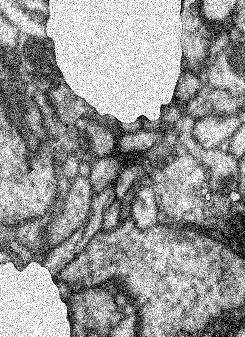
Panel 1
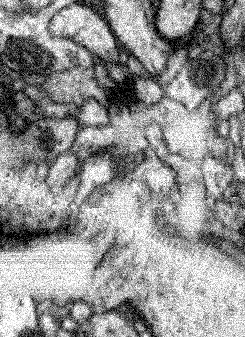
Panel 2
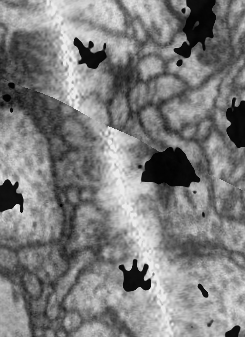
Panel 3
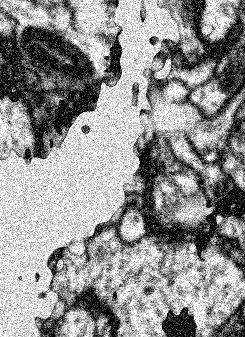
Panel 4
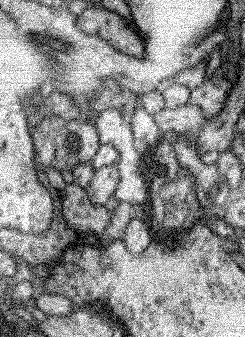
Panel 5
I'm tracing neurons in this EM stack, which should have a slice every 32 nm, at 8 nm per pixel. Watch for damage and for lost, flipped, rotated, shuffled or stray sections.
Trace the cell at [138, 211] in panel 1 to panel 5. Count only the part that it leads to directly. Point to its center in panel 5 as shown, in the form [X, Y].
[138, 239]

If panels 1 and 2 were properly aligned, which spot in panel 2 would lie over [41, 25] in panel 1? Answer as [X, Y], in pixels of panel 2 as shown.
[23, 26]

